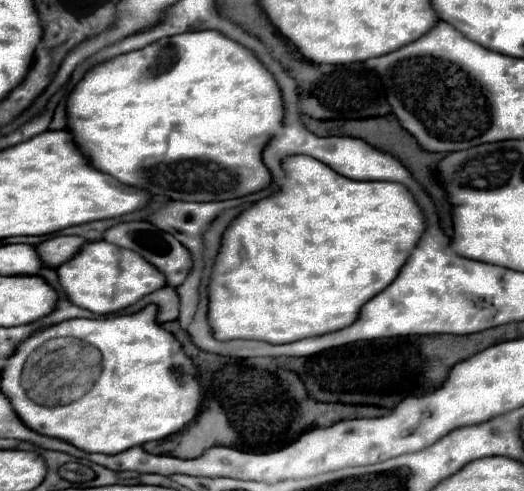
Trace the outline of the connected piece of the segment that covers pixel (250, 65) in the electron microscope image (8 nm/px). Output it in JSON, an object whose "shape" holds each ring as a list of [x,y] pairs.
{"shape":[[[189,31],[183,35],[173,35],[139,51],[131,51],[127,55],[115,57],[113,61],[105,61],[93,67],[91,71],[87,71],[87,75],[77,83],[77,87],[67,97],[69,131],[73,133],[75,143],[89,157],[89,163],[95,165],[95,169],[109,173],[127,185],[145,189],[153,195],[165,195],[169,199],[179,199],[179,201],[225,201],[225,199],[245,197],[249,193],[269,187],[271,173],[263,165],[261,153],[263,153],[263,145],[271,141],[271,135],[275,135],[283,127],[283,113],[285,107],[283,107],[281,89],[275,77],[271,75],[271,71],[267,71],[267,67],[255,57],[253,51],[245,49],[237,41],[231,41],[229,37],[223,37],[223,33],[219,31]]]}

